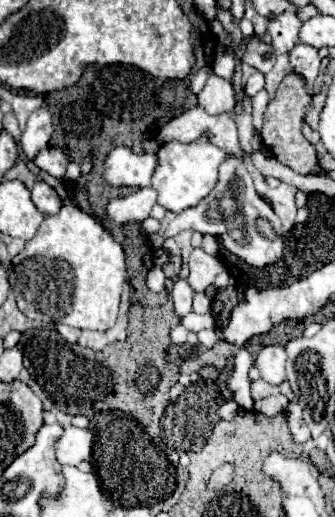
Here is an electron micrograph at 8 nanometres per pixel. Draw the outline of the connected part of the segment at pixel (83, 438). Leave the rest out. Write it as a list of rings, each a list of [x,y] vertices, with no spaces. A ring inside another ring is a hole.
[[[70,426],[56,444],[56,458],[64,466],[78,466],[92,456],[94,434],[88,428]]]

